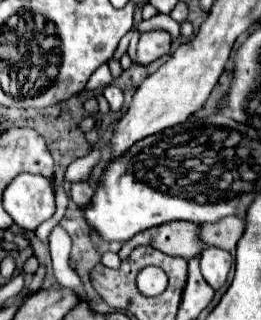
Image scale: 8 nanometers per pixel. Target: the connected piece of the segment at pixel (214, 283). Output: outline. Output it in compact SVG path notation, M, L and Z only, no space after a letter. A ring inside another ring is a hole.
M206 247L202 251L200 269L202 269L202 275L208 281L208 285L212 289L220 289L226 283L233 263L234 256L230 255L228 251L218 249L218 247Z

